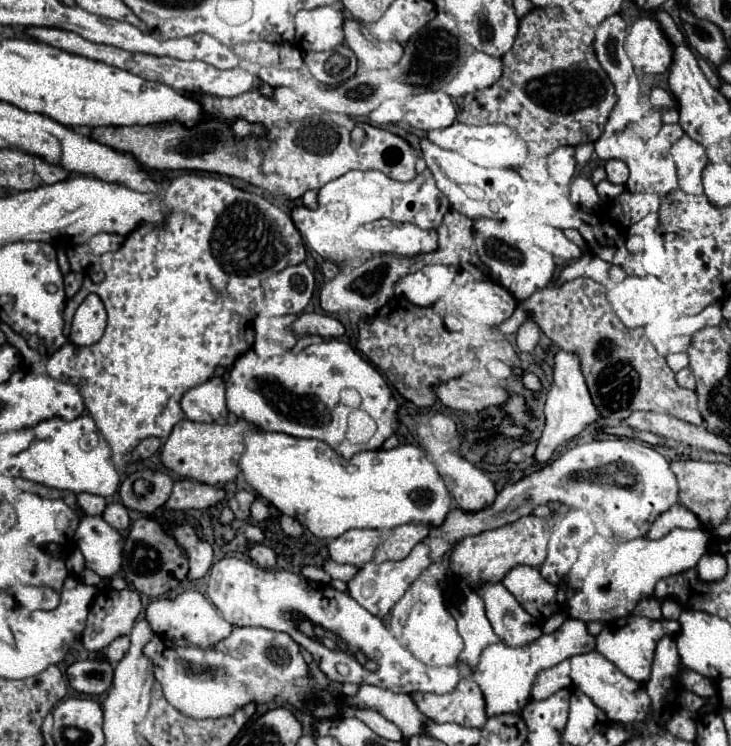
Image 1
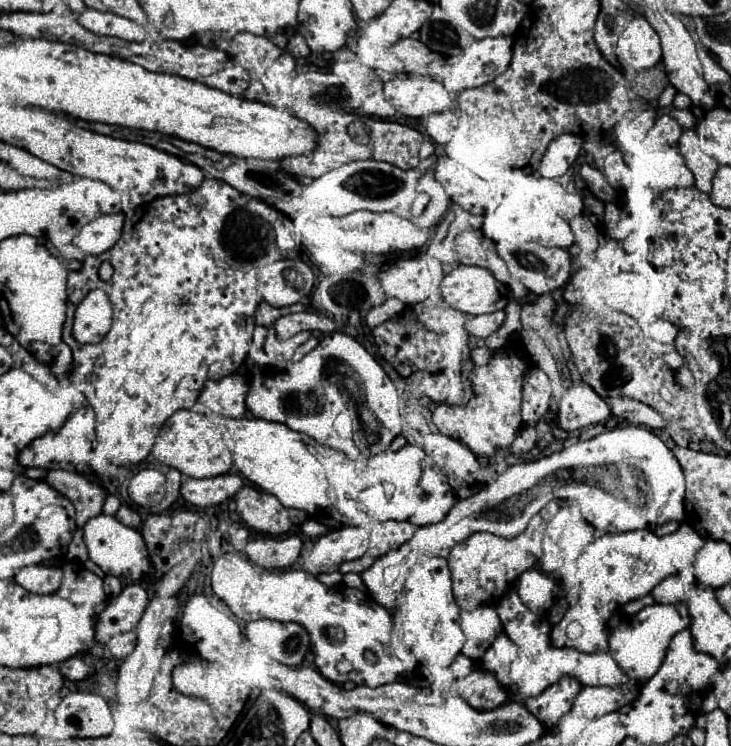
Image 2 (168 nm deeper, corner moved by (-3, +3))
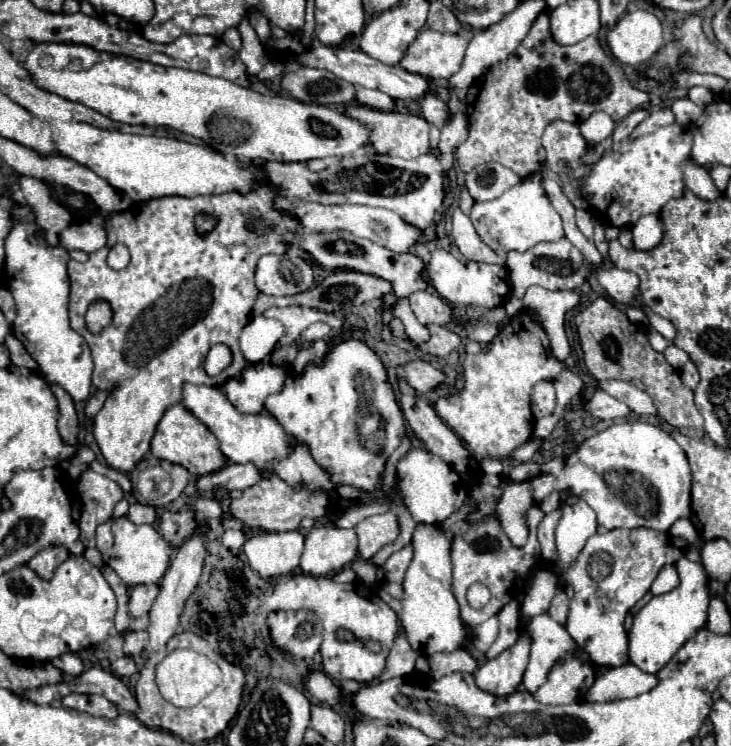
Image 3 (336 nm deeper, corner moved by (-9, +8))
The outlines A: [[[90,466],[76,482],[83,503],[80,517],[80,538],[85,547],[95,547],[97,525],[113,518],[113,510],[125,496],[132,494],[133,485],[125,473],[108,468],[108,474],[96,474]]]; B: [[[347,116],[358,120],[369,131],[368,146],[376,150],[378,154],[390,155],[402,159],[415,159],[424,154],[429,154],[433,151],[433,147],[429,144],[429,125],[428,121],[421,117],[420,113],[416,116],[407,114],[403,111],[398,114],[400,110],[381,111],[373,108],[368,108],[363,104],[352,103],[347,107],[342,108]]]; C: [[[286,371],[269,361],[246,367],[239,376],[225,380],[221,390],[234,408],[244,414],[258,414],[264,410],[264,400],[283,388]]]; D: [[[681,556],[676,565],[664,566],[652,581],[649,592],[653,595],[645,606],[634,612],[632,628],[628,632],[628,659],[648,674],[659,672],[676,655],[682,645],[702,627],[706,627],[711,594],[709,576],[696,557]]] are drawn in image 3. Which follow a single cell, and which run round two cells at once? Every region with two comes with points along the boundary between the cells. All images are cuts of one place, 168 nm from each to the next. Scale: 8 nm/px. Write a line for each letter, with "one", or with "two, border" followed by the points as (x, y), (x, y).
A: two, border (107, 475), (118, 485), (126, 495)
B: one
C: one
D: two, border (675, 565), (678, 577), (677, 584), (669, 591), (653, 596)

